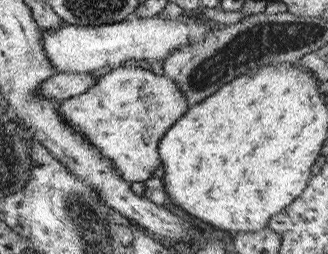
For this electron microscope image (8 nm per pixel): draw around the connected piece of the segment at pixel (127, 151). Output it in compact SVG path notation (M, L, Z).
M119 66L99 78L99 82L82 95L61 100L59 114L65 122L115 162L115 168L129 183L147 181L161 167L159 141L167 130L189 109L187 98L173 79L155 75L141 67Z

